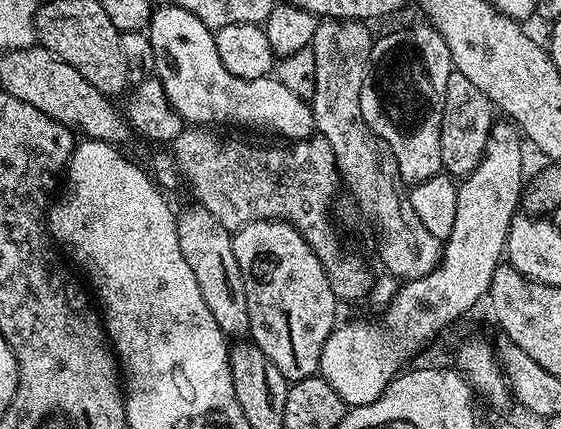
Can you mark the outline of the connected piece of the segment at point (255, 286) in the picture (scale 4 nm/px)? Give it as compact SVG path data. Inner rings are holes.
M251 221L232 232L231 242L233 255L237 255L237 267L241 271L245 299L249 303L250 340L265 351L269 363L273 363L273 367L277 367L288 382L316 376L321 347L325 347L325 339L329 339L331 330L337 324L337 302L329 287L325 267L321 267L321 259L317 259L313 247L305 243L302 235L288 221Z

